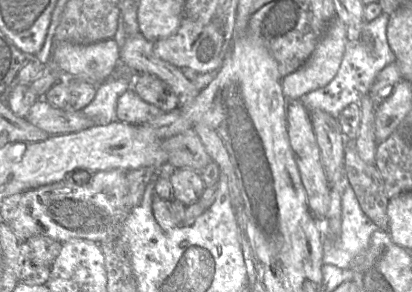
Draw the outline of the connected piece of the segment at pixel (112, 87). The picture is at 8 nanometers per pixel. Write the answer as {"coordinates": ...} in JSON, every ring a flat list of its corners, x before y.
{"coordinates":[[111,78,97,85,93,101,82,109,96,125,107,125,117,120,117,101,119,97,131,88,131,80,126,78]]}

